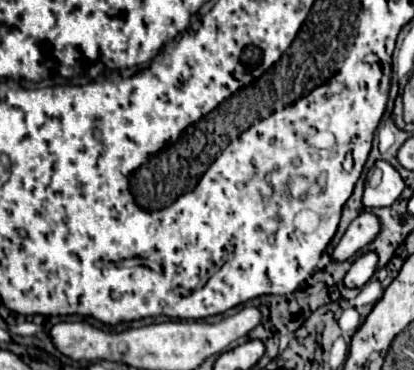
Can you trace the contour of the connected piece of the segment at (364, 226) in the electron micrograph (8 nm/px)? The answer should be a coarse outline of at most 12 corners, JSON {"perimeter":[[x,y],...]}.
{"perimeter":[[373,212],[359,214],[333,258],[339,262],[371,244],[381,232]]}

